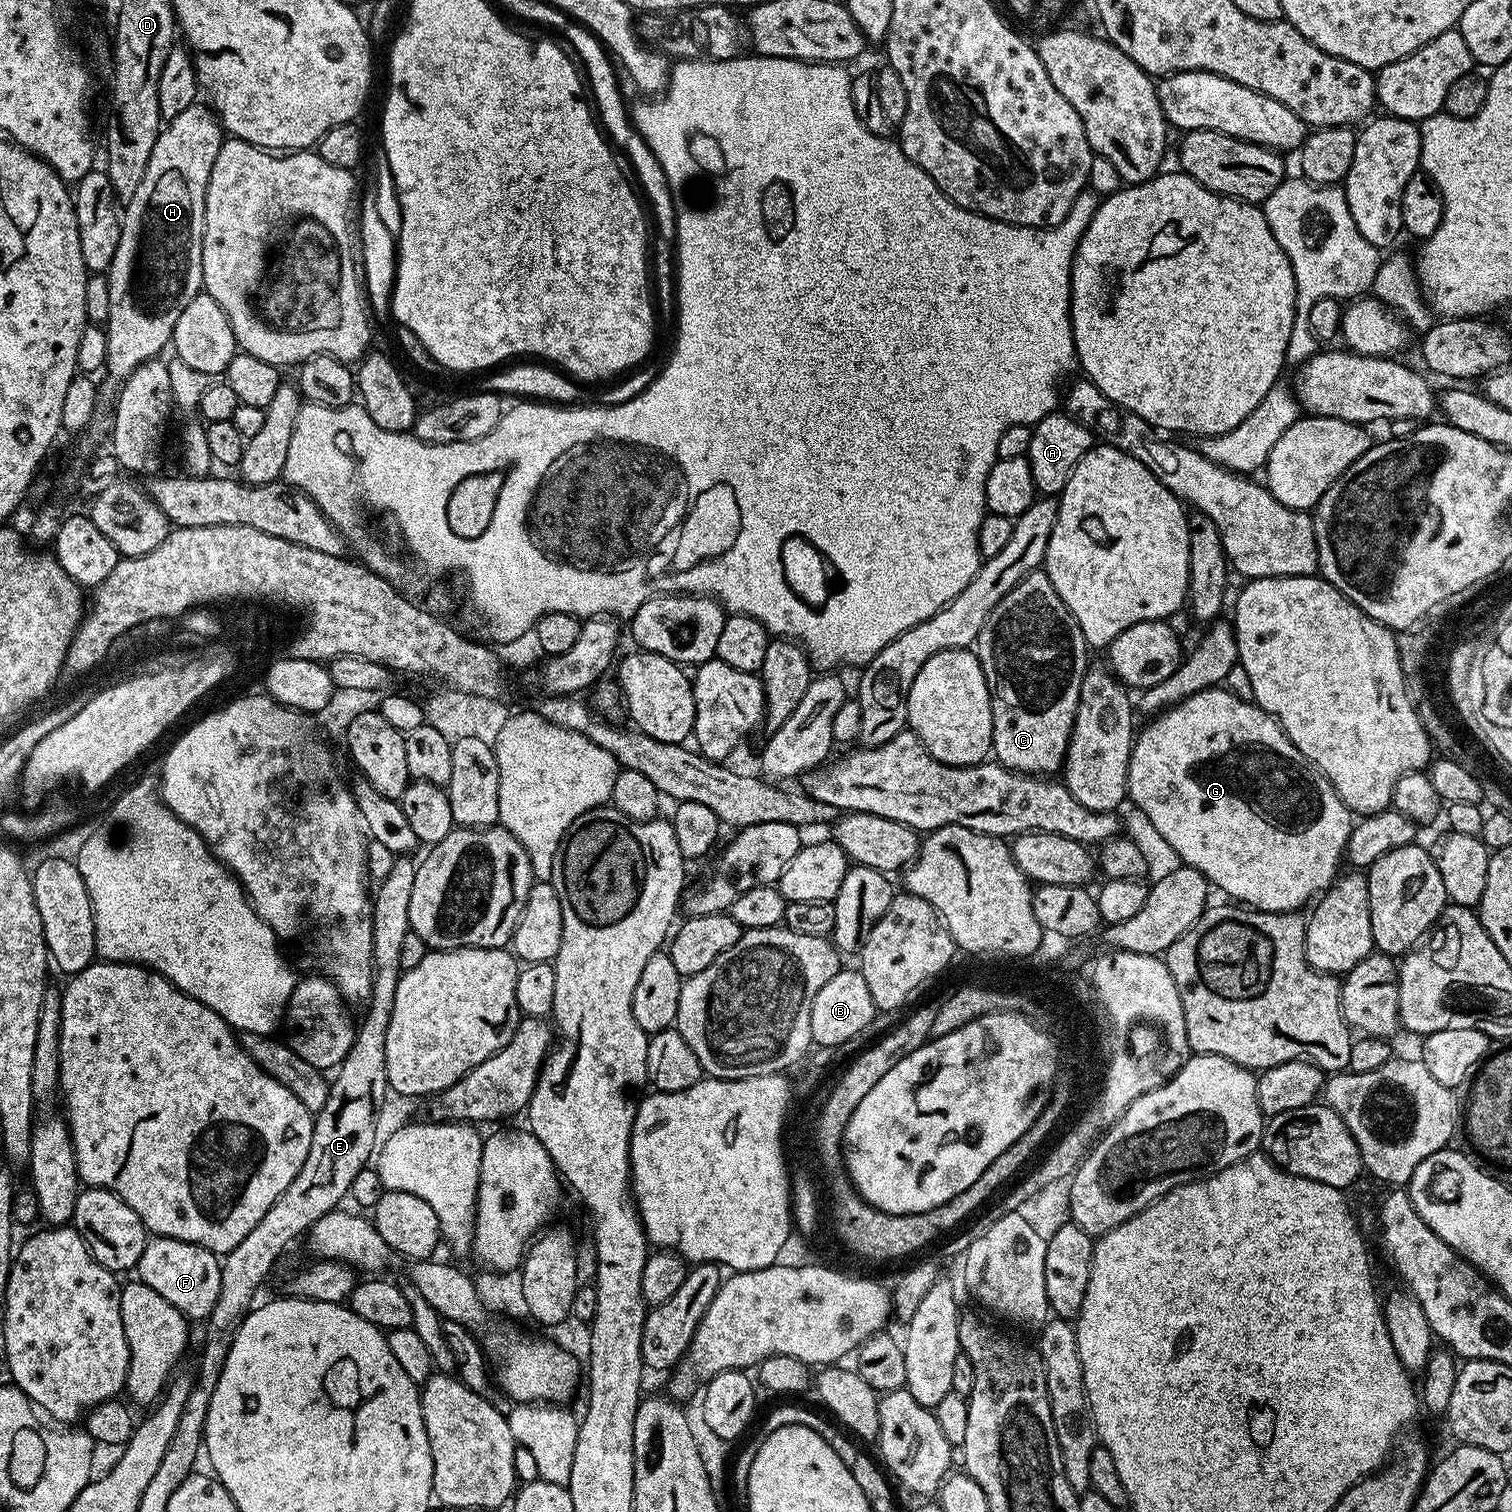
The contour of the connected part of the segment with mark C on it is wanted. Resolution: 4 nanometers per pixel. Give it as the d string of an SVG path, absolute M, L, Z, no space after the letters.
M1047 572L1026 574L994 606L974 645L992 699L992 752L1006 768L1041 778L1059 773L1070 742L1090 649Z

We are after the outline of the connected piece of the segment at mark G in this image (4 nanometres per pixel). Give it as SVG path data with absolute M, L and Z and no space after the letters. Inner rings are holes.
M1217 686L1214 688L1207 688L1201 692L1196 692L1193 696L1187 696L1185 700L1181 700L1179 704L1171 705L1163 709L1163 711L1161 711L1159 714L1153 715L1151 719L1149 719L1153 720L1150 721L1149 724L1141 730L1141 732L1139 729L1139 731L1135 733L1132 742L1132 757L1130 757L1128 760L1127 799L1129 801L1133 800L1133 802L1136 803L1138 807L1140 807L1140 816L1143 817L1143 819L1150 819L1150 821L1154 824L1155 829L1158 830L1159 834L1162 834L1162 837L1166 838L1166 841L1170 842L1170 845L1173 846L1174 850L1178 852L1181 861L1183 861L1187 867L1196 868L1198 871L1200 871L1200 873L1203 874L1208 880L1209 885L1216 887L1217 884L1217 886L1220 887L1226 895L1228 895L1225 897L1231 898L1233 901L1239 902L1241 905L1247 906L1253 910L1259 910L1262 912L1295 912L1297 910L1303 909L1302 906L1307 902L1308 899L1311 901L1313 898L1319 897L1321 893L1323 893L1324 889L1331 886L1333 880L1336 879L1338 875L1338 869L1336 869L1336 867L1339 866L1340 860L1342 864L1342 857L1345 855L1348 846L1348 839L1352 833L1354 816L1353 813L1348 811L1348 808L1342 802L1340 795L1333 790L1330 781L1314 767L1311 760L1304 759L1304 755L1298 750L1298 746L1294 746L1294 742L1290 742L1290 738L1284 733L1282 726L1279 724L1279 722L1277 722L1275 716L1271 716L1271 714L1269 714L1266 710L1262 710L1251 699L1245 698L1245 700L1239 700L1239 698L1236 697L1234 693L1227 692L1226 689L1227 687ZM1244 740L1276 740L1276 752L1284 760L1244 760Z

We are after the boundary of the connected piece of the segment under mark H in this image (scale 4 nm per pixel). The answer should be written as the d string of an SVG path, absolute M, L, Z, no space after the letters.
M197 102L190 105L186 110L182 110L182 114L178 114L173 120L167 121L160 129L160 137L158 142L154 142L154 150L150 154L150 162L146 166L146 178L142 178L138 190L134 190L134 198L130 198L122 208L122 223L120 226L120 238L118 240L118 250L114 252L114 262L110 262L106 277L109 284L110 294L110 312L106 323L106 331L108 334L108 362L106 365L106 373L112 380L108 380L102 384L102 392L115 397L119 392L121 385L125 380L130 378L132 372L142 366L148 360L157 359L161 355L160 351L165 347L169 347L172 331L178 322L178 318L182 314L182 310L186 310L186 306L190 306L190 302L204 287L204 275L202 274L202 242L204 241L204 211L206 210L206 190L210 182L210 170L214 170L214 158L218 158L218 150L224 143L226 136L222 131L222 125L213 109L207 103Z

